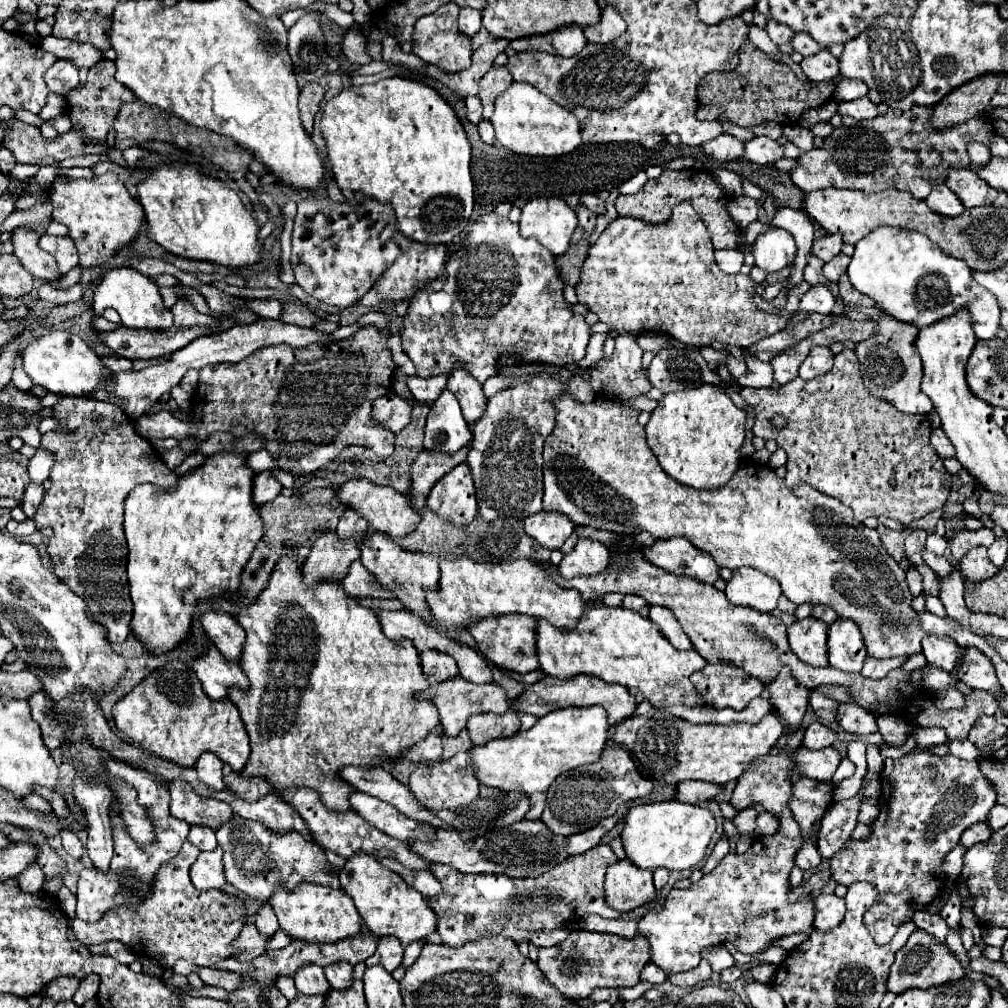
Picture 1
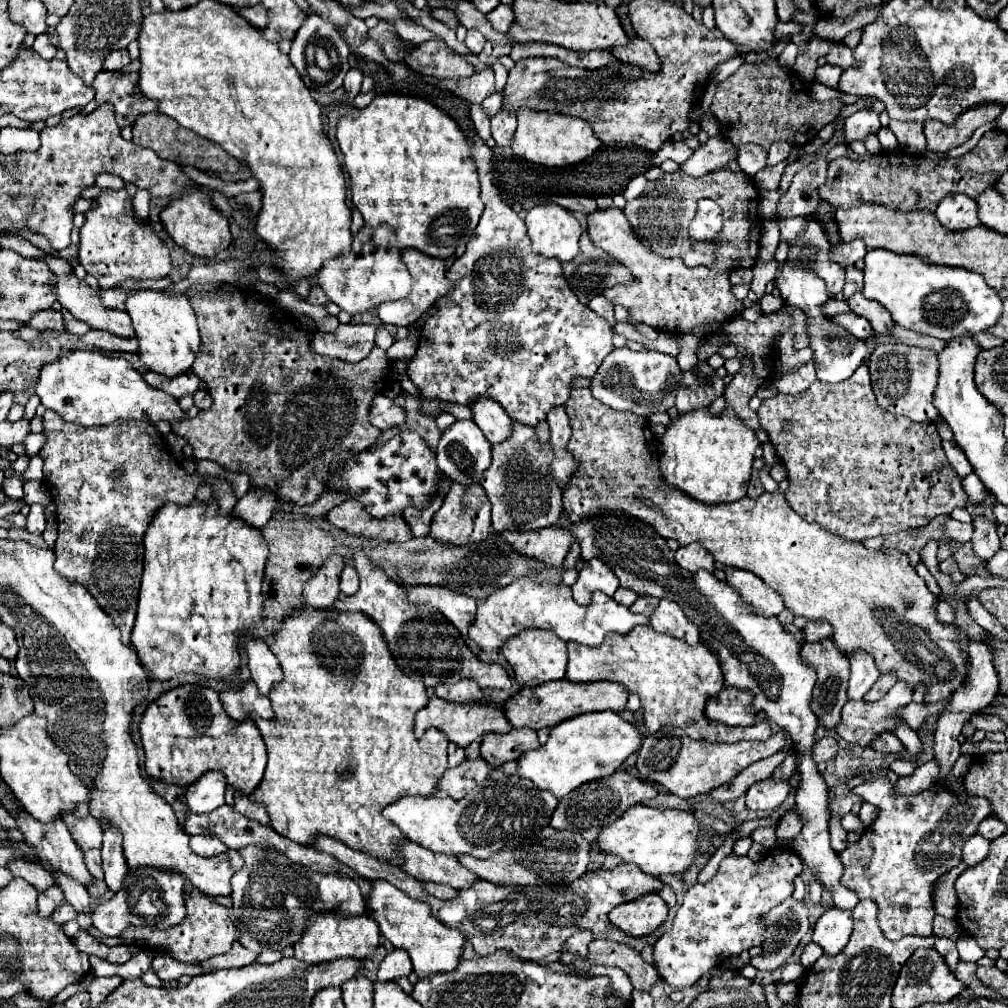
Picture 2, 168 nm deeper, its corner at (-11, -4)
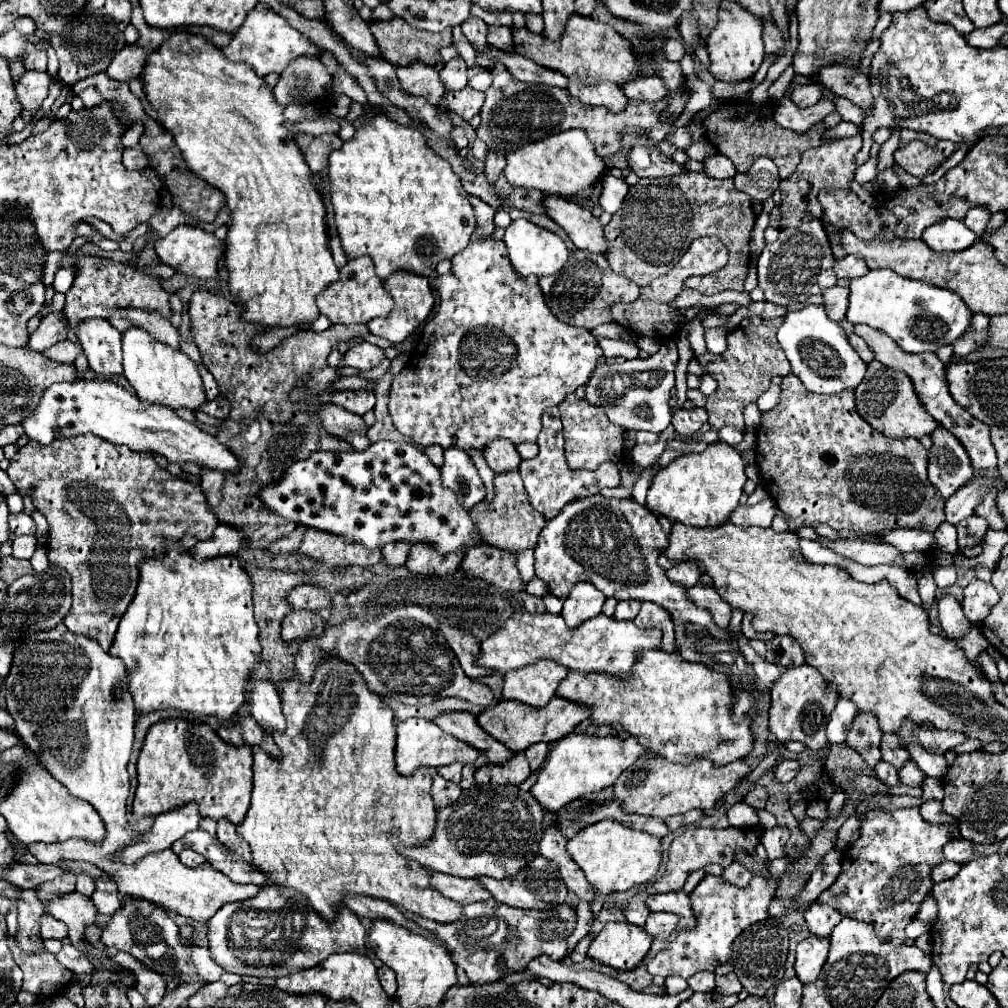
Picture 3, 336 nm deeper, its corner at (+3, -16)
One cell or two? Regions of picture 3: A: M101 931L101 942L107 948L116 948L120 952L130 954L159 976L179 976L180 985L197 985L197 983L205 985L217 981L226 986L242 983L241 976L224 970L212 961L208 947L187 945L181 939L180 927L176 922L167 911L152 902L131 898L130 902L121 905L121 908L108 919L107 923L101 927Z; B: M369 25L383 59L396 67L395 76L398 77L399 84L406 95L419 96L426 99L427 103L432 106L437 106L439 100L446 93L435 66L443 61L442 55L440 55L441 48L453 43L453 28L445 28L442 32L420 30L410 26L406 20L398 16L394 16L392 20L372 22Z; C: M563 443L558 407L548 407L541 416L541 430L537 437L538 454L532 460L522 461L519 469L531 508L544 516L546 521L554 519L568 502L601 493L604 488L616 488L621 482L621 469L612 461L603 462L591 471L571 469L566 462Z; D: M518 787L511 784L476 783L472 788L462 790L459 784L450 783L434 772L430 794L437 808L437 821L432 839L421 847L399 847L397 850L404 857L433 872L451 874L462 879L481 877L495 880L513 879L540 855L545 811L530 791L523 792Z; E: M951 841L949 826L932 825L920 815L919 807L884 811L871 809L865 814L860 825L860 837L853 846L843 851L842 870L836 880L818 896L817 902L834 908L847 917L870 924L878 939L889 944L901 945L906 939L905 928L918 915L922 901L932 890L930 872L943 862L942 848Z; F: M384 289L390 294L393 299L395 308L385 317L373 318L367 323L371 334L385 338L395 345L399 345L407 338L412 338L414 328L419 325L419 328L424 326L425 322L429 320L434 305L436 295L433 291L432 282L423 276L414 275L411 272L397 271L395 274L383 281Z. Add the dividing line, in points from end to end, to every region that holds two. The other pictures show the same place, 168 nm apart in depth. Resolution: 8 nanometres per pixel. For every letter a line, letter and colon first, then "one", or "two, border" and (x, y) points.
A: one
B: two, border (396, 67), (415, 61), (421, 61), (434, 67)
C: one
D: two, border (463, 790), (455, 802), (437, 810)
E: one
F: one

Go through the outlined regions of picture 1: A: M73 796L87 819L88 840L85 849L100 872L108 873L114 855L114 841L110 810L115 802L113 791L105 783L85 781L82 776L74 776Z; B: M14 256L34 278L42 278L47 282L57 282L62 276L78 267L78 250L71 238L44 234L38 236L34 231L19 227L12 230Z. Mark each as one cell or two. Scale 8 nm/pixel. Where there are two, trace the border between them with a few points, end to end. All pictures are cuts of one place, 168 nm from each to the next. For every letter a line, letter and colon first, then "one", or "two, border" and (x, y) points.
A: one
B: two, border (40, 236), (37, 242), (39, 246), (53, 257), (57, 265), (57, 271), (61, 276)

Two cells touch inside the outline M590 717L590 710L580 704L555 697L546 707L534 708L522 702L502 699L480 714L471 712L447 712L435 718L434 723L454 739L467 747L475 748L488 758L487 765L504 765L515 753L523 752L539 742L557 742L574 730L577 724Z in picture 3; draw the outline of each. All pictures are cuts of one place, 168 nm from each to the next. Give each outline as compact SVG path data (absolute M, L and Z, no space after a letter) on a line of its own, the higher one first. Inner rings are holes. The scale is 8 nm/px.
M555 697L546 707L534 708L522 702L502 699L477 714L477 722L492 738L514 753L523 752L539 742L557 742L574 730L577 724L590 717L590 710L580 704Z
M471 712L442 713L434 723L449 736L486 755L487 765L504 765L515 755L514 751L485 732L477 722L477 715Z

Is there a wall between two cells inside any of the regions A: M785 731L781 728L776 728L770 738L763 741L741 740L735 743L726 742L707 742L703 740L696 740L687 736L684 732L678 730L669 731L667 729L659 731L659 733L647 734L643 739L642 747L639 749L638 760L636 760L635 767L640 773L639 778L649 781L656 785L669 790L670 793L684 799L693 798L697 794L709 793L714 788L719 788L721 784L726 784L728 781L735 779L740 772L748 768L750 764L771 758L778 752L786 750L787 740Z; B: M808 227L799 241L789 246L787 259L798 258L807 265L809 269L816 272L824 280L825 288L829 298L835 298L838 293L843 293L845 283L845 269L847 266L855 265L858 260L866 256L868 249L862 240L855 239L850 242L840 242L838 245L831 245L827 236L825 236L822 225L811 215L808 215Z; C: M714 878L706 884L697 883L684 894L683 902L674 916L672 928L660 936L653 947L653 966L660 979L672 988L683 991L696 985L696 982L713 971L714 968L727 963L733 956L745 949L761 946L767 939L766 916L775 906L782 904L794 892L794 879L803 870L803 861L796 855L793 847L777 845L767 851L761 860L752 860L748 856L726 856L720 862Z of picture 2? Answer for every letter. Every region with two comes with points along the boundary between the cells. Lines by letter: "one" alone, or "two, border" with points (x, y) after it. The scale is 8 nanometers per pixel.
A: one
B: two, border (831, 245), (828, 249), (828, 256), (835, 263), (845, 268)
C: one

